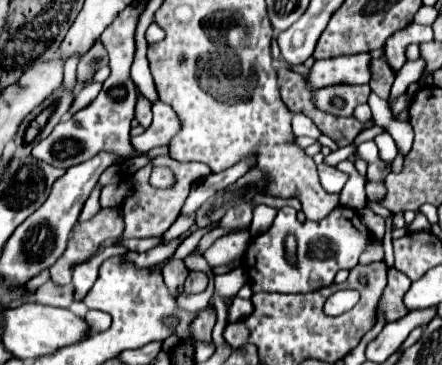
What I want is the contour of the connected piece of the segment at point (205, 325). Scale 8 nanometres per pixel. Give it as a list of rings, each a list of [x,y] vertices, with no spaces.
[[[206,306],[204,310],[200,310],[198,318],[192,322],[194,338],[208,342],[208,340],[212,338],[212,328],[214,328],[214,324],[216,324],[216,310],[214,310],[212,306],[210,306],[210,310],[208,310],[208,306]]]

